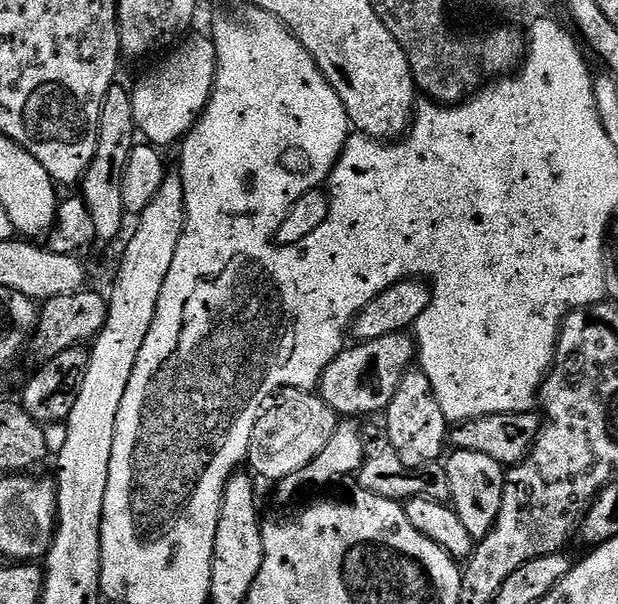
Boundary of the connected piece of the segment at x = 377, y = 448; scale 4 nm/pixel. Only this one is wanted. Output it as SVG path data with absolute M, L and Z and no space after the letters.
M383 427L363 429L364 434L364 461L358 473L359 487L365 492L373 492L387 500L407 502L415 496L425 496L427 500L437 502L451 501L450 478L448 469L443 463L427 464L426 466L406 466L402 458L390 446L390 438Z

